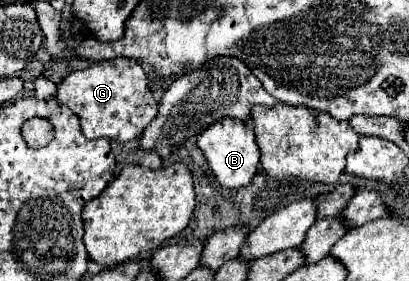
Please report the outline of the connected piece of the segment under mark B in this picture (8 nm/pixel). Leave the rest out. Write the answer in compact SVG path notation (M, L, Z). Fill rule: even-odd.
M230 117L220 119L218 123L208 127L206 131L202 131L202 135L198 137L198 147L206 155L208 165L212 169L218 185L222 185L226 189L248 187L252 183L254 175L258 173L260 151L258 151L258 145L256 145L254 131L238 119L230 119Z

